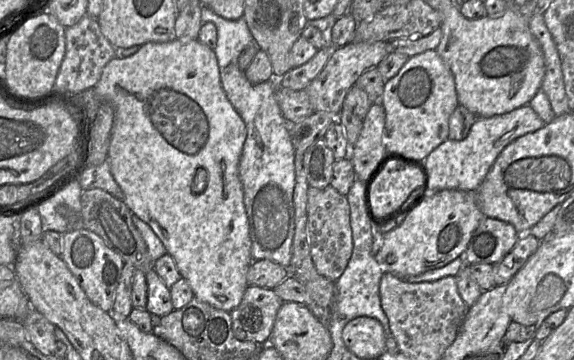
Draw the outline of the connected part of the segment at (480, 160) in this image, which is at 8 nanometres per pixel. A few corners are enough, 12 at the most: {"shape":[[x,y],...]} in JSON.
{"shape":[[526,104],[477,117],[425,160],[431,192],[477,191],[499,154],[545,123]]}

